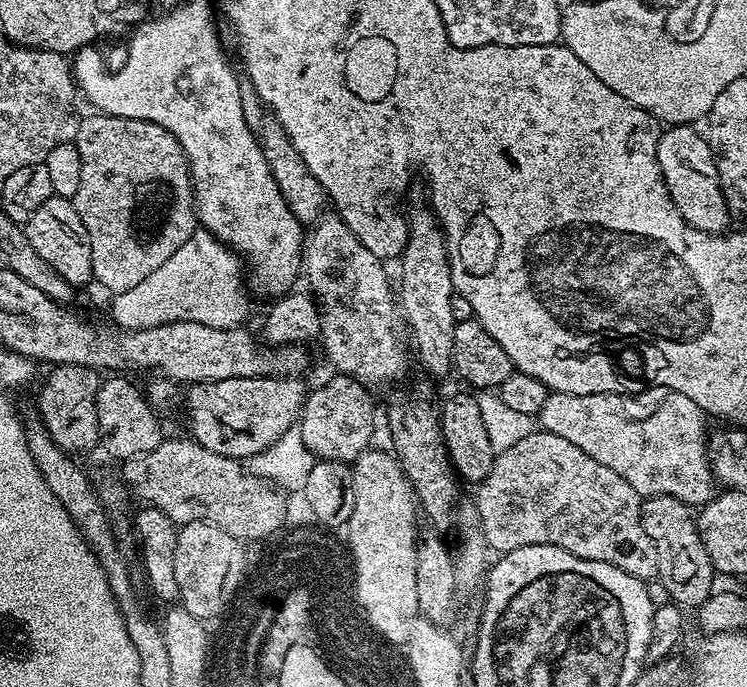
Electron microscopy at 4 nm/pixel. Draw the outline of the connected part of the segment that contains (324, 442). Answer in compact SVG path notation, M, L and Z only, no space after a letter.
M332 374L325 384L307 393L298 429L316 458L354 462L368 451L376 428L376 404L368 392L371 392L369 385L354 377Z

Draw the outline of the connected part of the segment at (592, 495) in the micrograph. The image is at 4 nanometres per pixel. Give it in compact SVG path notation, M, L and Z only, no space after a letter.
M543 430L526 434L526 438L510 446L510 450L497 455L490 474L480 481L475 492L474 512L489 549L500 548L501 553L506 553L522 546L549 544L583 560L618 566L618 570L626 570L634 580L651 582L659 577L658 550L654 550L654 542L650 542L650 534L646 534L638 490L634 490L622 474L614 474L614 470L602 466L602 462L594 462L586 450L578 450L574 442L566 442L566 438L558 438L558 434Z

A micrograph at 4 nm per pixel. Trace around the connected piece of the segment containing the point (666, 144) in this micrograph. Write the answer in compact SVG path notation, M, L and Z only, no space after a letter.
M677 124L661 131L656 155L658 166L664 176L664 185L667 186L686 223L703 232L720 234L729 227L727 224L730 209L724 200L724 187L718 178L708 137L703 131L695 132L694 129L696 128L687 124Z

